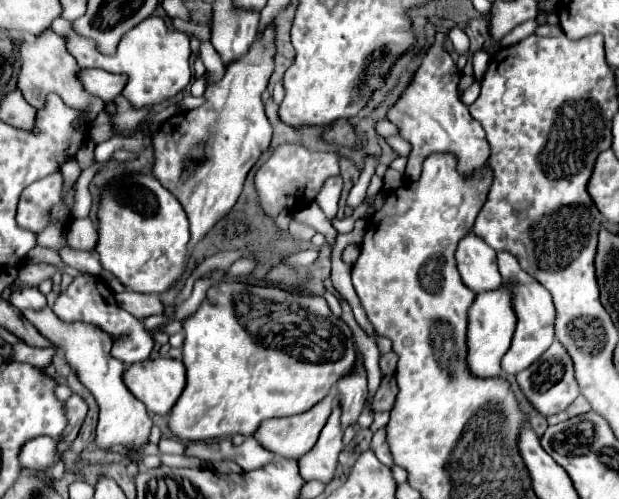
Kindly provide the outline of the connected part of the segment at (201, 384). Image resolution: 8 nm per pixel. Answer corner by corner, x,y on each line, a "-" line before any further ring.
223,280
207,290
207,300
185,320
183,332
187,386
167,414
167,426
175,438
185,442
233,434
251,436
261,420
303,414
319,404
331,386
357,366
351,328
329,310
327,300
319,294
289,292
279,286

